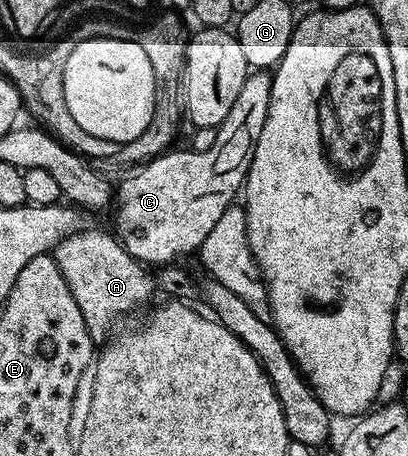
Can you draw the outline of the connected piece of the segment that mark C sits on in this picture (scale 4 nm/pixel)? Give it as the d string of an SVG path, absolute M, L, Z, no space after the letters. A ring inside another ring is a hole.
M266 72L247 73L244 84L236 96L228 116L217 126L216 142L212 148L204 151L171 149L139 165L122 183L116 186L116 201L113 203L113 233L124 249L136 261L157 268L163 264L174 264L185 254L193 255L208 240L208 232L220 221L224 208L235 205L237 196L246 185L246 173L250 170L250 161L256 148L256 140L260 140L260 132L264 128L264 120L268 120L268 104L272 96L273 77Z

